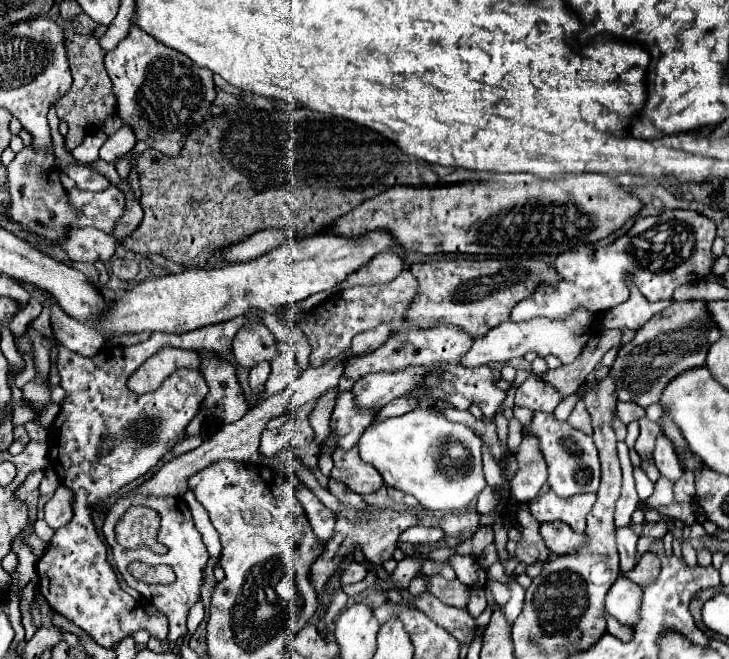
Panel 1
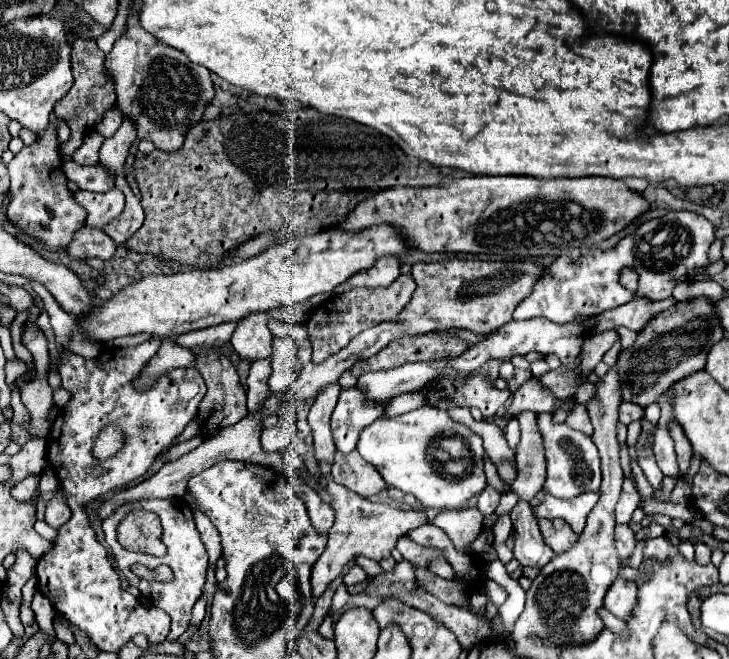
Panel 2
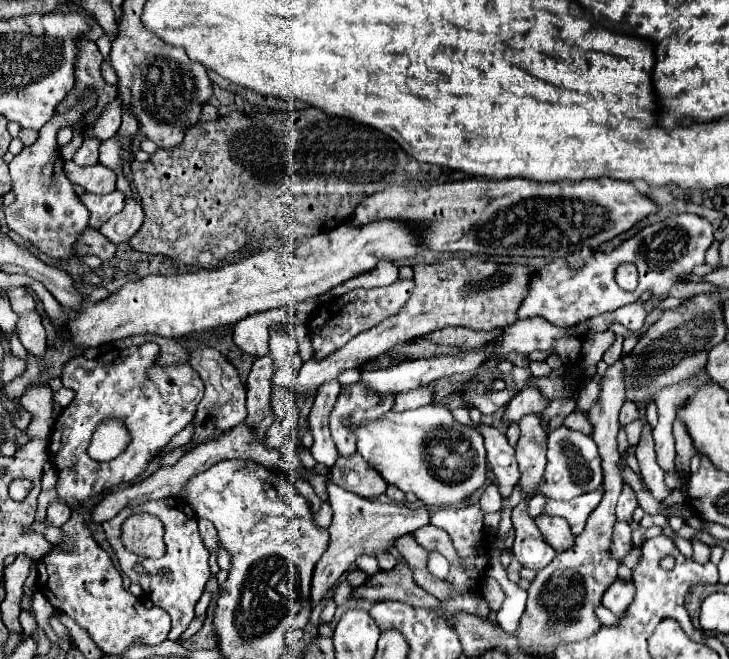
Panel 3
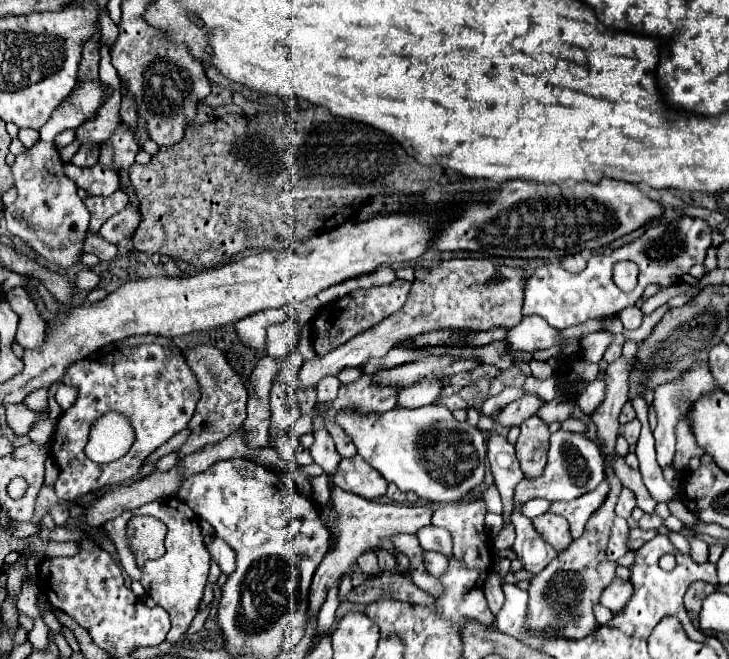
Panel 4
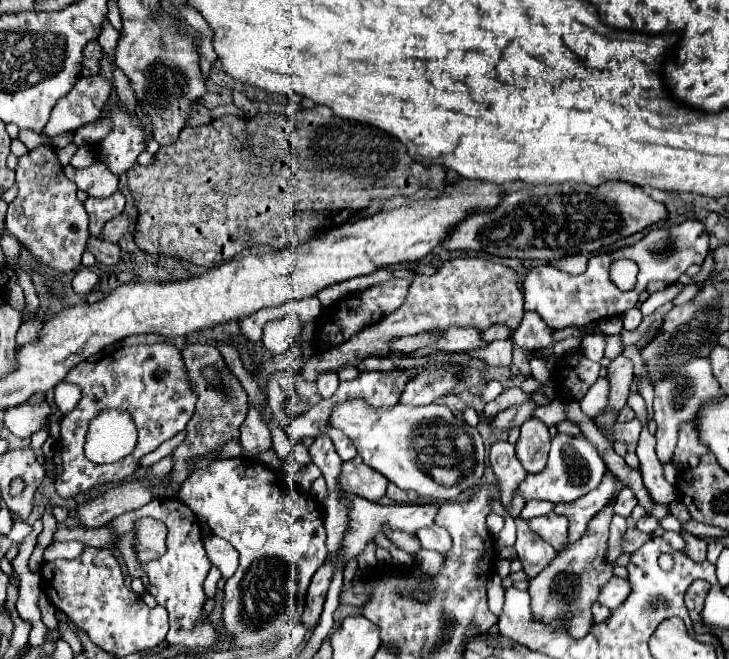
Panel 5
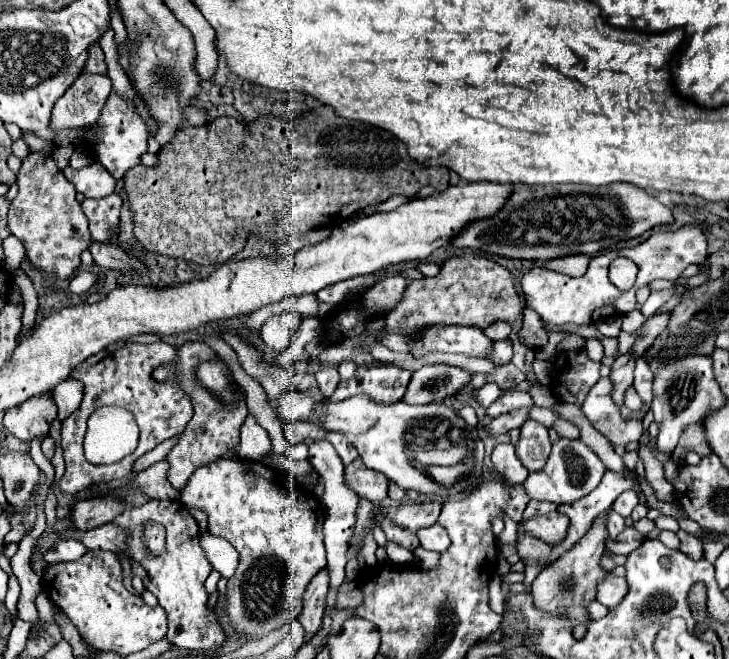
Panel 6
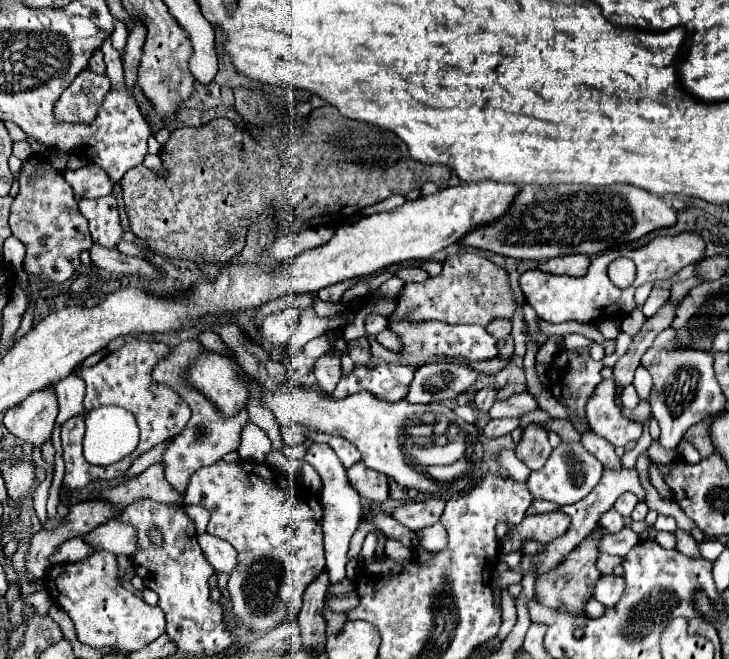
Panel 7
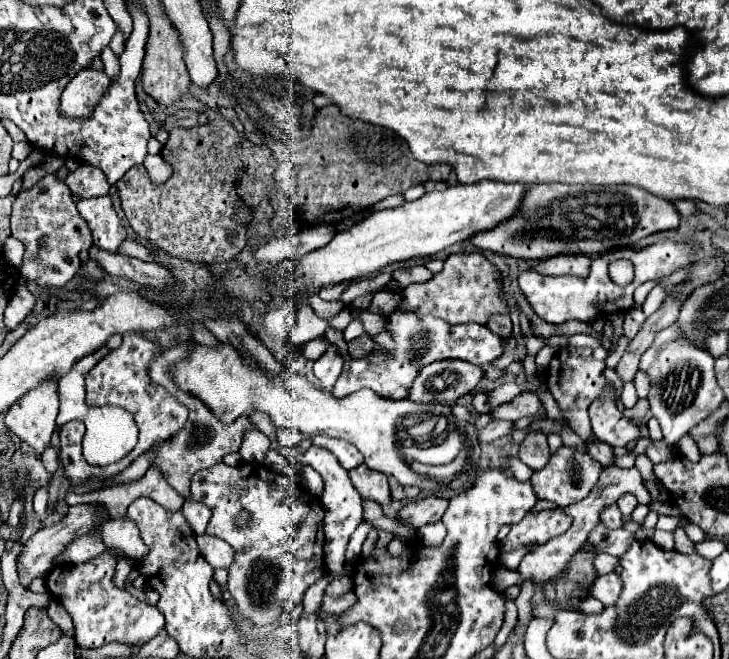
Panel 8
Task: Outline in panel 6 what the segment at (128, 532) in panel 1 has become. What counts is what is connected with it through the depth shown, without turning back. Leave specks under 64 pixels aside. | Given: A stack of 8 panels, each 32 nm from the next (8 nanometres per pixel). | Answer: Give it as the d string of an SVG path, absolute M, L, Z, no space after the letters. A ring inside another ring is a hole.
M156 522L144 524L144 546L148 556L160 556L166 552L164 538L166 538L166 530L162 524L156 524Z

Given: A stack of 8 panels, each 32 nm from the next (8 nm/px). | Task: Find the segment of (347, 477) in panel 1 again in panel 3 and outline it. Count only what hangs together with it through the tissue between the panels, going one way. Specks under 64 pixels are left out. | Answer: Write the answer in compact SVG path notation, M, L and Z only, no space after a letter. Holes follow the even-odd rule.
M358 452L352 456L338 456L332 468L332 482L364 498L378 496L388 486L384 478L368 462L364 462Z

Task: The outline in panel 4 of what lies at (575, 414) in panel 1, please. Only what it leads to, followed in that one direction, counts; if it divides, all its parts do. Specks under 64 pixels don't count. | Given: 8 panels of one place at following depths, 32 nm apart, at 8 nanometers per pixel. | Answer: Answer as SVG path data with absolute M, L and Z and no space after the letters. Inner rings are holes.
M570 416L568 420L564 420L562 422L562 428L564 430L570 430L570 432L582 432L582 434L586 434L586 430L588 430L586 422L580 420L580 418L574 418L574 416Z

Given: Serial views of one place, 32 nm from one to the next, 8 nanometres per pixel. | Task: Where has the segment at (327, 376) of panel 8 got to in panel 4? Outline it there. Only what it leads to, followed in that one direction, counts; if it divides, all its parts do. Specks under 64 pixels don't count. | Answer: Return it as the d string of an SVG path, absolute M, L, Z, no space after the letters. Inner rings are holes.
M324 378L324 380L320 380L320 384L316 386L316 392L318 392L316 408L332 402L336 398L336 394L338 394L338 388L340 388L338 378Z

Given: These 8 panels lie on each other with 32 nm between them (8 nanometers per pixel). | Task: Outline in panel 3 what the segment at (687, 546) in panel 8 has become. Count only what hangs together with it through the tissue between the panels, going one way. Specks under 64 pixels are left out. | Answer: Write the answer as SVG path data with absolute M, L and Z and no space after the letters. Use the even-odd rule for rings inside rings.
M692 540L692 546L694 546L694 560L696 562L700 562L700 564L704 564L704 562L708 562L710 560L710 546L706 546L704 542L700 542L700 540Z

